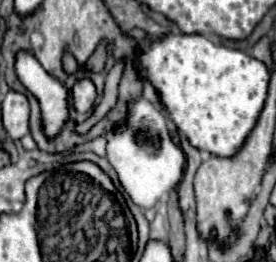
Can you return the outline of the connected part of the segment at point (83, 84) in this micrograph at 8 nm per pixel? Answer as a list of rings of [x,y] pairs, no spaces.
[[[81,79],[75,83],[75,87],[71,89],[71,101],[73,101],[73,107],[79,111],[79,113],[85,113],[93,107],[93,101],[95,101],[95,85],[89,81],[89,79]]]

